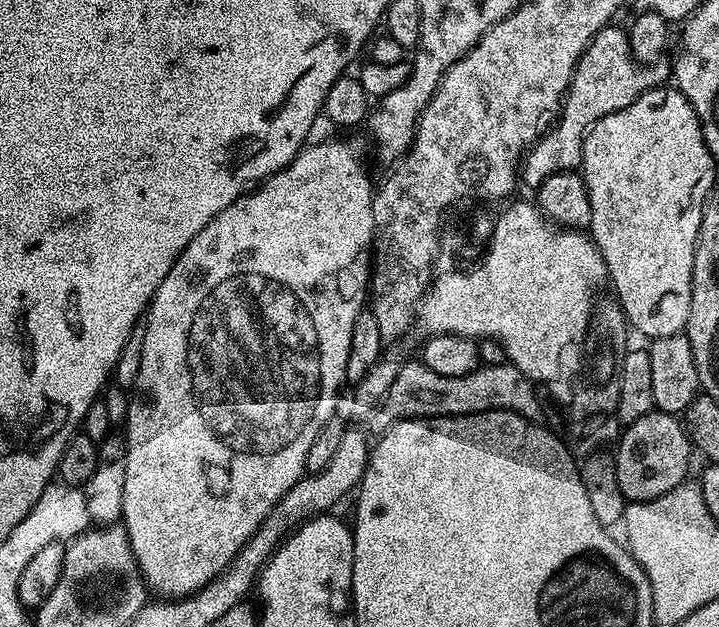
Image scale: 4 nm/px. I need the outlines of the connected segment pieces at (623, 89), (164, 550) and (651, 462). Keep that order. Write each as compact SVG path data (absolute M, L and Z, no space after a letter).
M609 26L602 29L600 33L589 42L588 48L581 54L580 60L576 64L576 69L572 72L572 81L568 84L568 90L564 93L562 107L558 113L558 119L552 127L532 145L530 151L523 157L518 169L518 176L521 181L529 184L532 190L540 187L540 183L546 178L550 178L559 172L576 172L582 164L582 145L588 131L595 126L606 114L614 114L630 102L637 100L643 92L650 88L661 87L669 79L670 68L664 62L655 64L638 64L632 57L628 33L622 27Z
M324 140L321 144L311 144L309 143L301 148L300 153L281 172L275 172L273 176L269 176L267 180L253 188L248 195L239 196L234 203L226 206L226 210L222 210L222 214L215 216L188 243L186 250L182 250L182 254L174 262L174 266L170 270L170 274L166 274L166 278L160 283L158 290L152 296L151 304L148 305L146 323L144 324L144 341L142 342L142 370L138 370L136 387L130 400L131 404L126 423L128 457L126 458L126 486L124 487L124 501L122 502L122 510L124 511L122 523L128 532L130 546L134 550L134 558L138 562L140 572L144 575L144 582L155 595L156 592L160 595L157 597L179 598L202 590L202 586L206 586L211 582L236 557L238 550L242 550L242 546L246 546L248 539L260 530L260 523L264 521L266 514L270 514L270 510L274 510L274 506L280 501L282 494L286 494L286 490L290 490L290 486L294 486L294 482L298 482L300 477L305 475L306 453L309 452L310 445L314 443L314 438L318 438L318 430L322 430L322 426L326 426L326 422L337 415L336 403L340 400L340 387L345 387L346 384L344 371L346 370L346 358L350 354L350 334L354 330L354 318L365 307L366 297L370 292L370 261L373 253L372 198L374 195L374 180L372 184L367 170L364 169L364 160L360 157L364 152L362 145L351 144L348 140Z
M653 410L620 432L614 459L625 501L653 500L685 483L694 445L685 425L676 420L673 413Z

